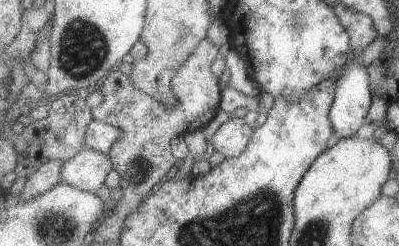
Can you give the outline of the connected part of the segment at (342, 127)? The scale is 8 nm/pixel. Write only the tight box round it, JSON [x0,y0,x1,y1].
[331,60,372,139]

